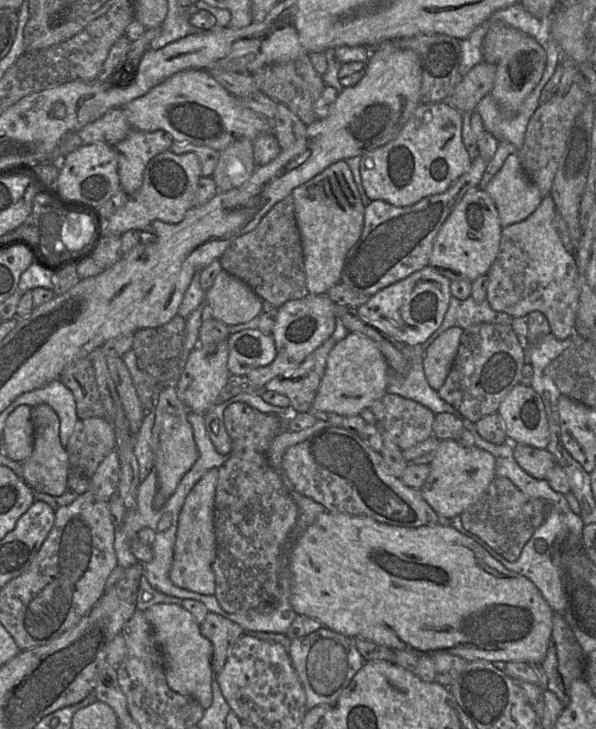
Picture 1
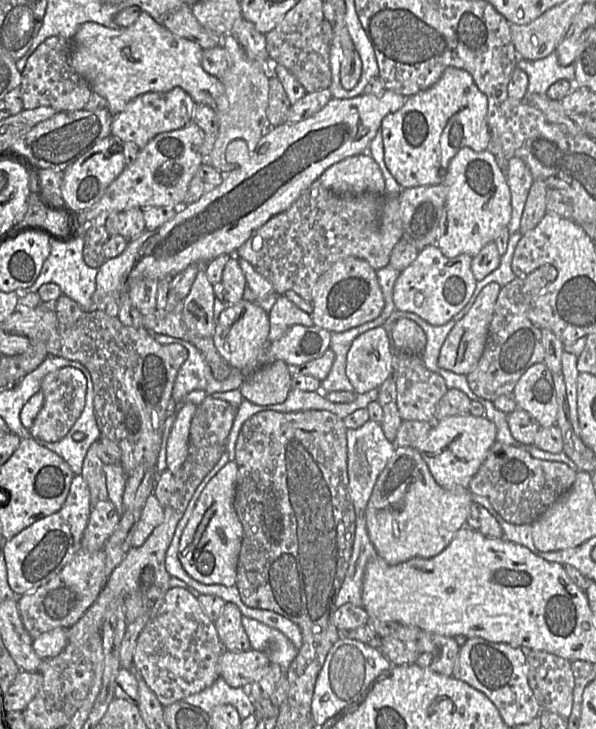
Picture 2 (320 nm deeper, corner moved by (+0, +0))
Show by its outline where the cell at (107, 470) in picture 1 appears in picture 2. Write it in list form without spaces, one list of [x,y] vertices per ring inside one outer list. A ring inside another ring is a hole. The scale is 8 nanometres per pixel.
[[[110,500],[94,505],[83,533],[82,548],[90,552],[103,549],[120,517],[121,515]]]

